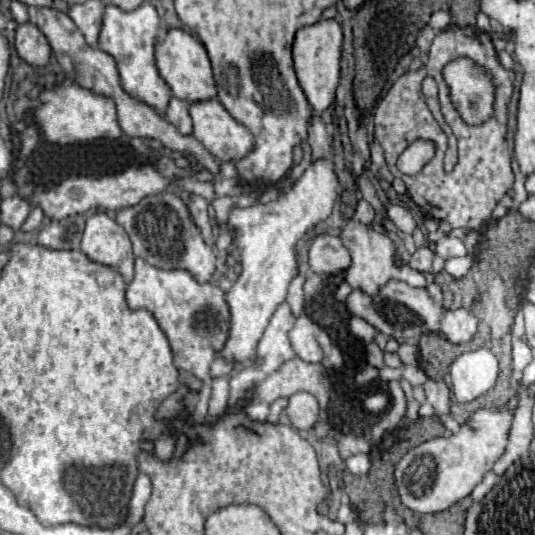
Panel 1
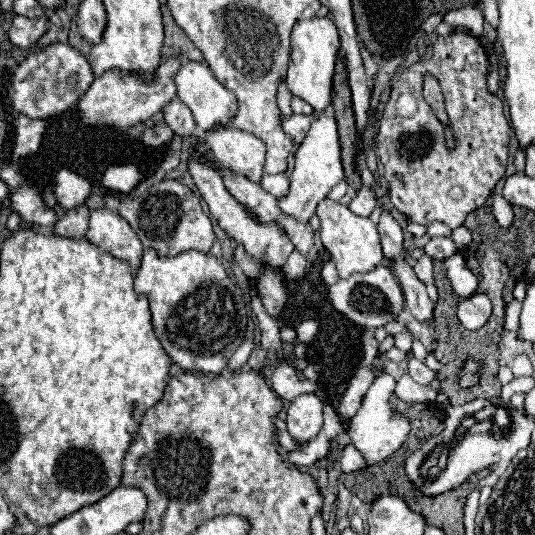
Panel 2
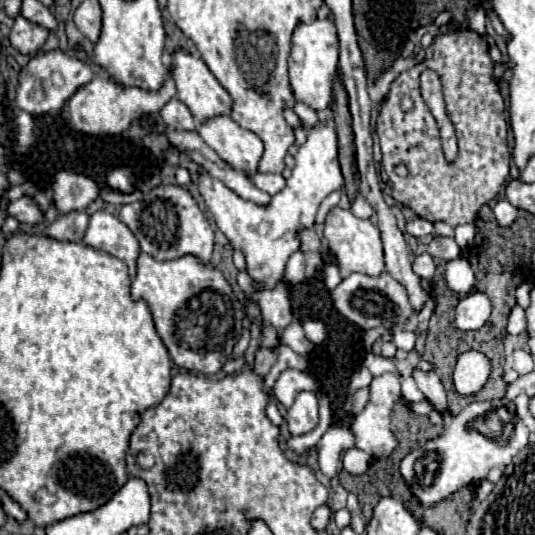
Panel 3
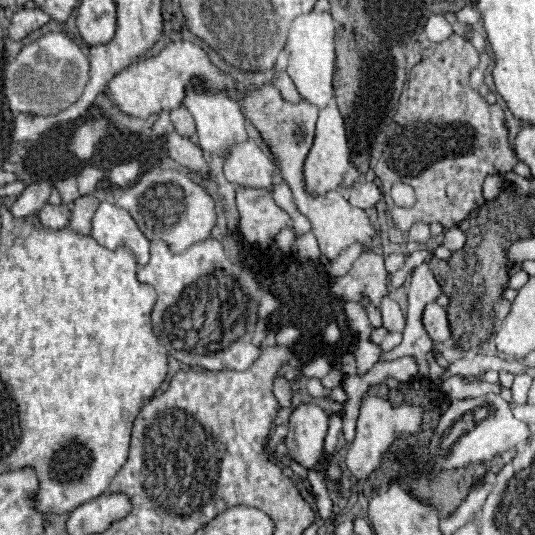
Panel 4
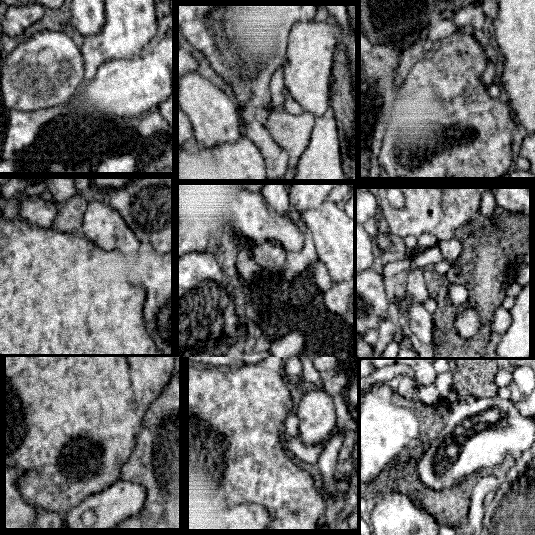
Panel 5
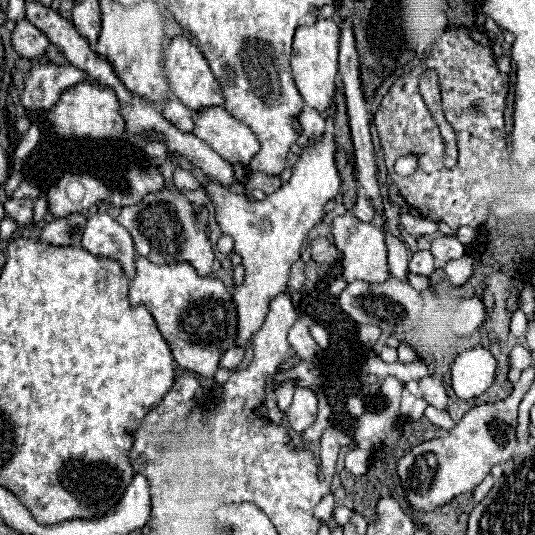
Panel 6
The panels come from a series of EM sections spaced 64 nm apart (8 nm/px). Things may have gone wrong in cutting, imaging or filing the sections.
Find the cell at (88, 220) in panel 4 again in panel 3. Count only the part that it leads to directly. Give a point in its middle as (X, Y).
(72, 227)

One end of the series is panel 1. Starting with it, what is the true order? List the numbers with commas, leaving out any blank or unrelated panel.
1, 6, 3, 2, 5, 4

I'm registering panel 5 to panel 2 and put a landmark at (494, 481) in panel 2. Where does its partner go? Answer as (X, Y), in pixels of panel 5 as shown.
(498, 483)

